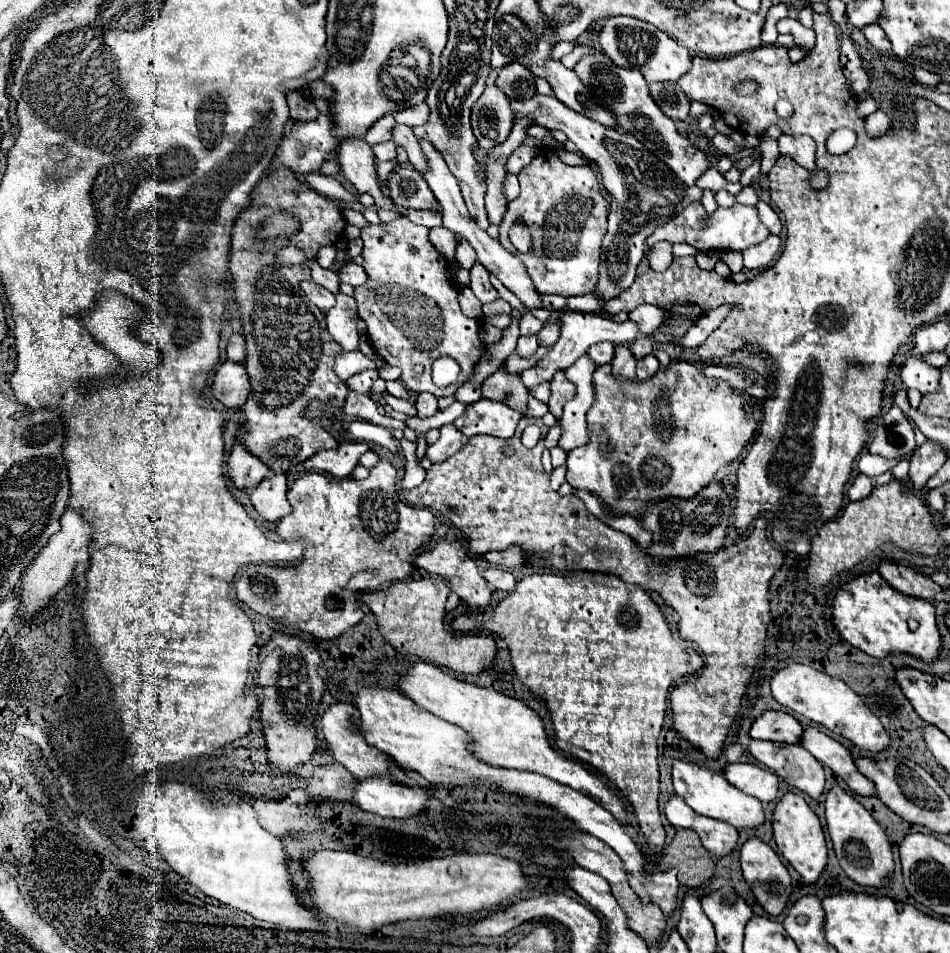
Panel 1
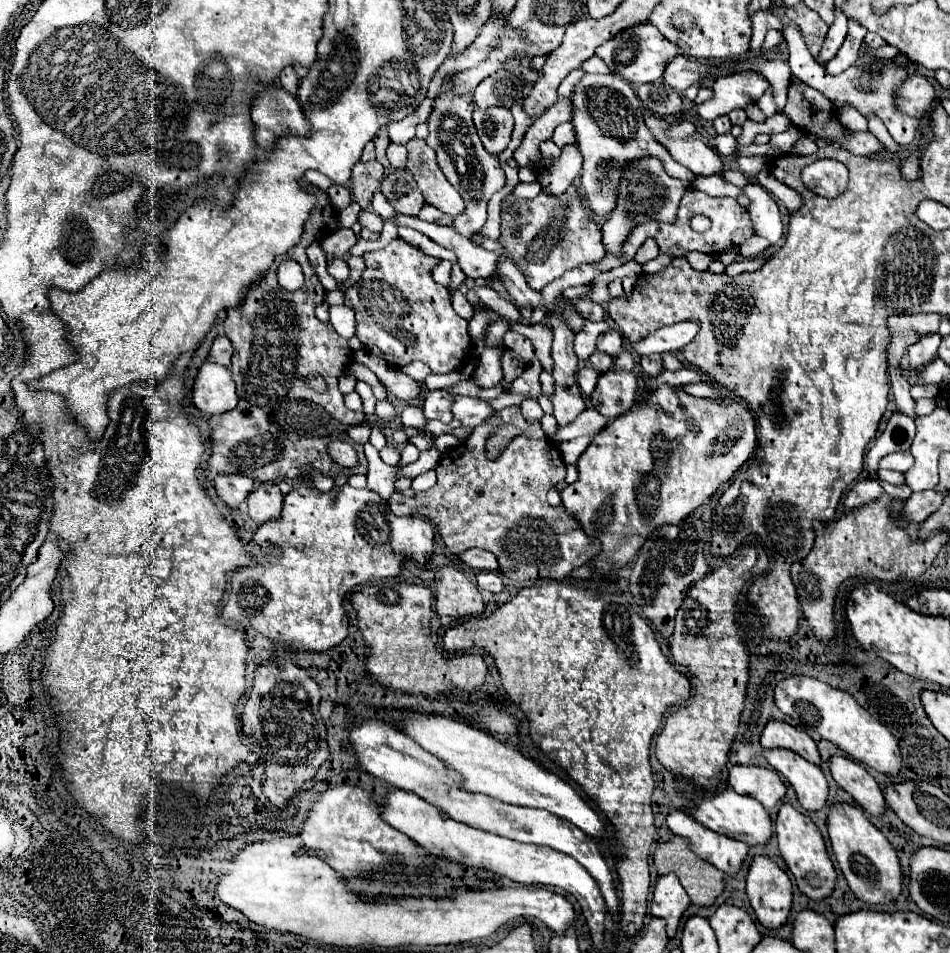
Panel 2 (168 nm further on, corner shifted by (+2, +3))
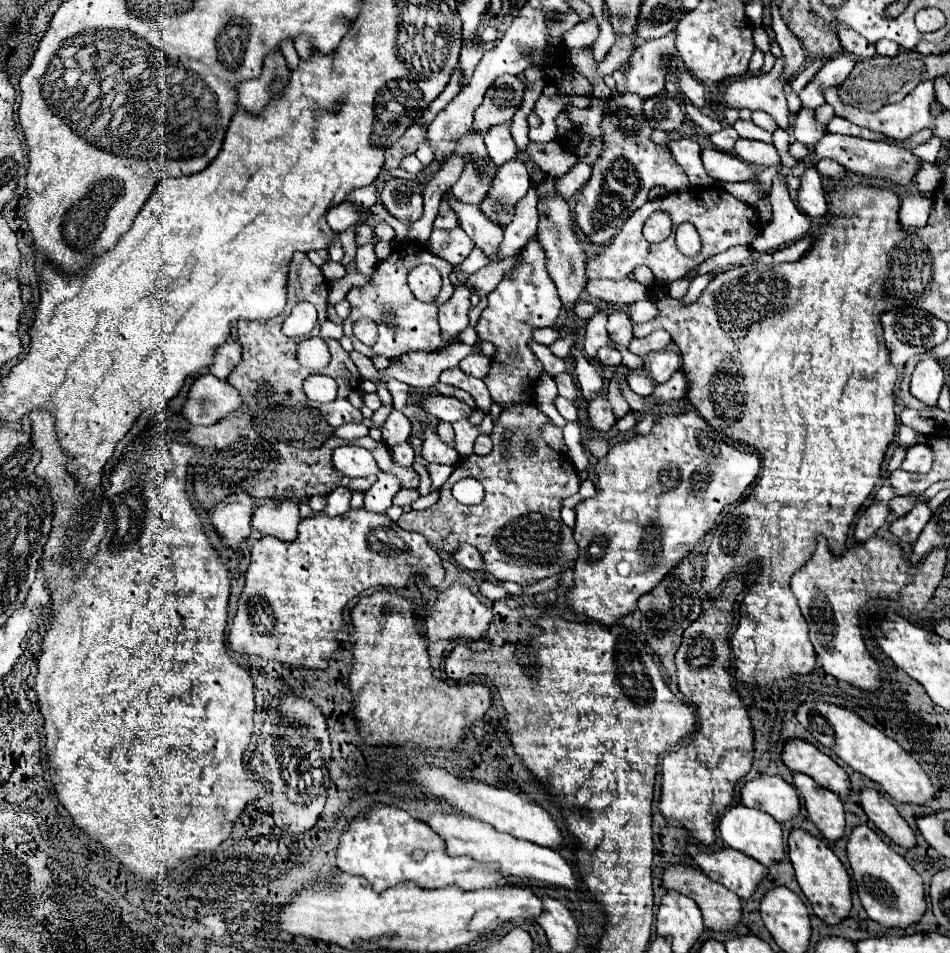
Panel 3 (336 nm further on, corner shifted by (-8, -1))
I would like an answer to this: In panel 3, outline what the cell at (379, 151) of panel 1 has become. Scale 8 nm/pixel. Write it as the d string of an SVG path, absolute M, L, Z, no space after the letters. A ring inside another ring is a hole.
M408 154L408 156L402 158L400 168L406 170L406 172L412 172L412 174L418 174L422 170L422 162L416 158L416 154Z

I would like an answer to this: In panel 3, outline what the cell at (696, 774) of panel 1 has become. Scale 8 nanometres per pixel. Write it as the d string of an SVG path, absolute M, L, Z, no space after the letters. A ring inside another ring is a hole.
M736 804L736 806L730 806L724 816L720 818L720 824L718 824L718 830L720 830L720 836L722 840L734 848L734 850L740 850L748 856L752 856L754 860L762 862L764 866L772 866L776 862L782 860L784 856L784 838L782 838L782 828L780 824L766 812L762 810L756 810L756 808L746 808L742 804Z

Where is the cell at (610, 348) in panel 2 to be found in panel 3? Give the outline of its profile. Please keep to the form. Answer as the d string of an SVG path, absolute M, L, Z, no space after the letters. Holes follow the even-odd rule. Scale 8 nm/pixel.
M616 310L608 316L608 336L610 336L610 342L614 342L614 344L622 344L622 346L630 344L632 322L630 322L628 314L624 314L622 310Z

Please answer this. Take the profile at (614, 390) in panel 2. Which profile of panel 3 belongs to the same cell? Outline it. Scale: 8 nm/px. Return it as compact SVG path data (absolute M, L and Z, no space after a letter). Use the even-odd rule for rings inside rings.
M594 398L588 404L588 420L594 430L606 432L616 424L616 414L610 408L608 398Z

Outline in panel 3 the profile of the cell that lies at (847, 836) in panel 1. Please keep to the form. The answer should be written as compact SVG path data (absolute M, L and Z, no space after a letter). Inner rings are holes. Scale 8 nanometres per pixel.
M856 826L848 838L846 856L852 866L858 896L868 916L884 926L910 926L920 920L926 910L924 884L920 874L906 862L904 856L896 854L872 828Z

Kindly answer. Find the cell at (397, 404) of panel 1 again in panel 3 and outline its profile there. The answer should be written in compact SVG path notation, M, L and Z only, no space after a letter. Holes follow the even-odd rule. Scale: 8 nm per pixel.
M422 424L422 432L424 432L424 444L422 444L422 458L426 462L434 462L434 464L448 464L454 466L458 462L458 452L454 450L454 446L448 446L436 432L434 426L430 424Z

